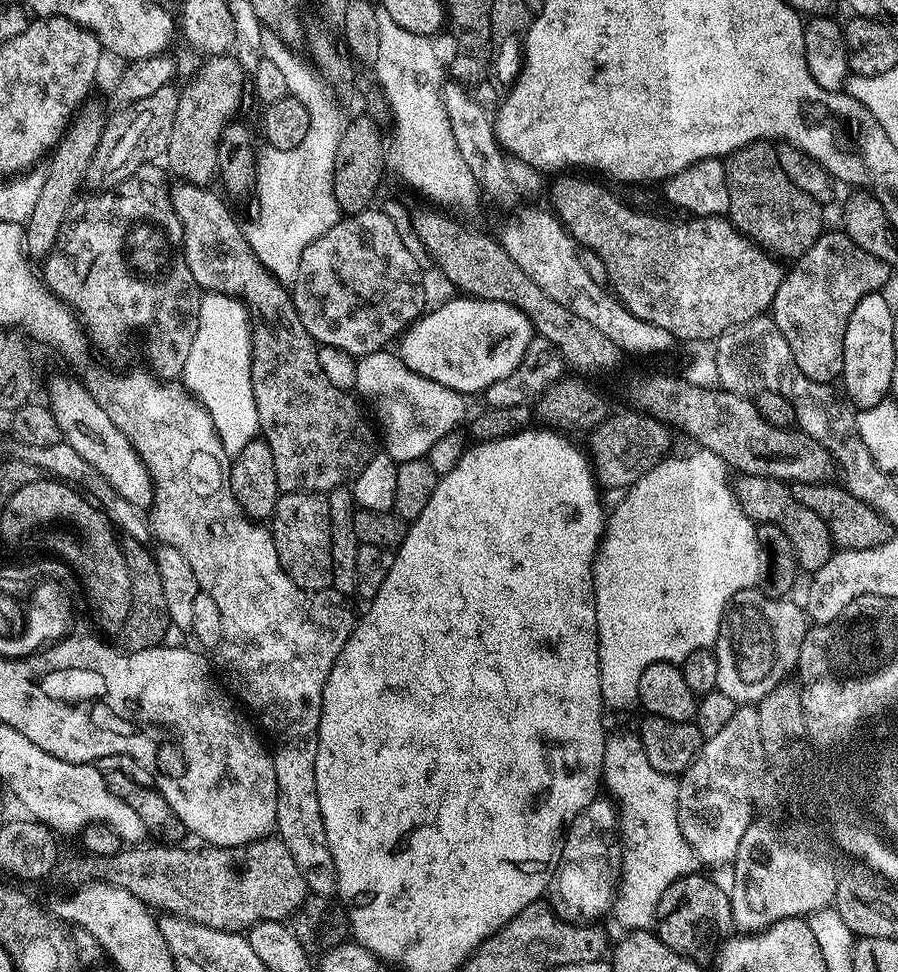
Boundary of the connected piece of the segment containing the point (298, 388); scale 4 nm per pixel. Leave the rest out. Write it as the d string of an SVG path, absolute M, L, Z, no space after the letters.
M183 182L175 186L177 188L173 187L170 195L180 224L184 227L182 251L190 266L190 274L194 274L194 282L205 285L210 294L239 300L248 312L252 326L250 378L254 406L258 410L259 435L270 446L270 454L274 454L274 478L278 478L281 493L327 494L339 484L348 484L374 454L372 428L360 413L361 405L357 397L351 391L330 386L322 365L318 363L318 345L306 326L302 326L302 318L294 306L291 291L254 254L245 229L240 229L239 222L228 209L228 200L219 191L211 192L213 189L208 186Z

